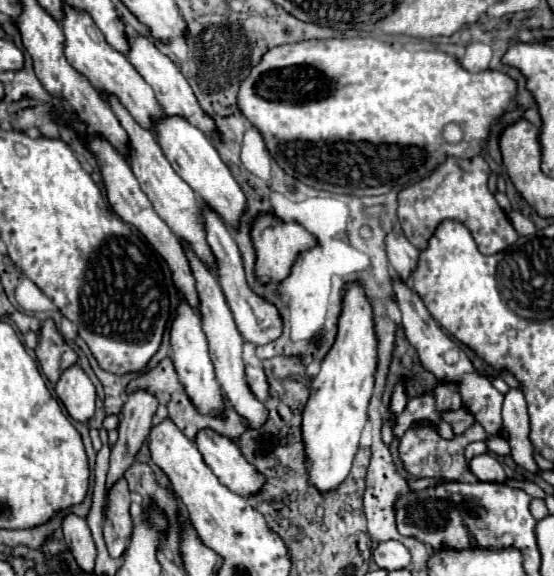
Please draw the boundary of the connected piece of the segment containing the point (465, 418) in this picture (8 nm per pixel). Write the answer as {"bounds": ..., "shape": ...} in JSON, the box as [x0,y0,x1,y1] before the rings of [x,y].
{"bounds":[441,408,475,434],"shape":[[[459,408],[459,410],[453,412],[453,414],[441,414],[441,416],[443,416],[443,420],[447,420],[447,422],[451,424],[451,428],[453,428],[455,434],[465,432],[465,430],[475,422],[475,418],[473,418],[465,408]]]}

